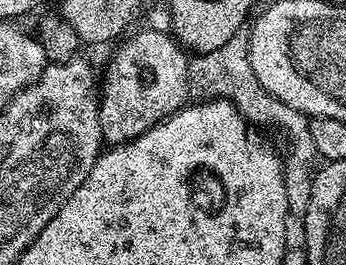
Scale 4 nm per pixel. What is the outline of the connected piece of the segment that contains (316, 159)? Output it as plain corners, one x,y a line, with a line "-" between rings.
241,26
218,49
199,52
188,62
188,93
191,98
198,101
208,99
227,99
236,104
238,111
245,116
252,125
272,125
278,127
285,135
286,153
283,152
283,175
285,177
285,196
288,197
289,213
291,220
303,220
308,209
308,200
311,196
312,181
321,164
322,158
316,145
313,144
311,133
311,118
300,113
273,97
257,80
252,70
250,50
250,27

